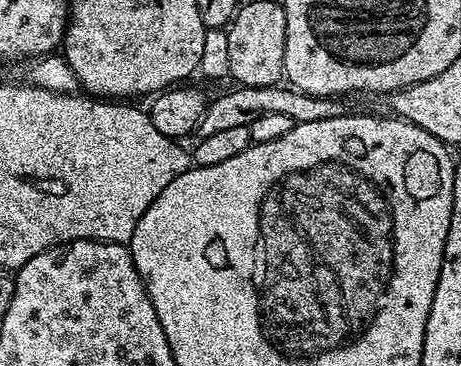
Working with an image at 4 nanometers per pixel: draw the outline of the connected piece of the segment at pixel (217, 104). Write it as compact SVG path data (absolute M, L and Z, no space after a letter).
M266 85L265 87L233 86L233 91L220 95L209 102L208 108L202 113L202 119L197 125L195 134L200 139L211 137L212 134L229 129L249 127L258 117L266 113L283 113L292 119L293 124L306 121L326 121L330 117L345 114L341 100L327 95L307 95L304 91L297 91L291 85Z

